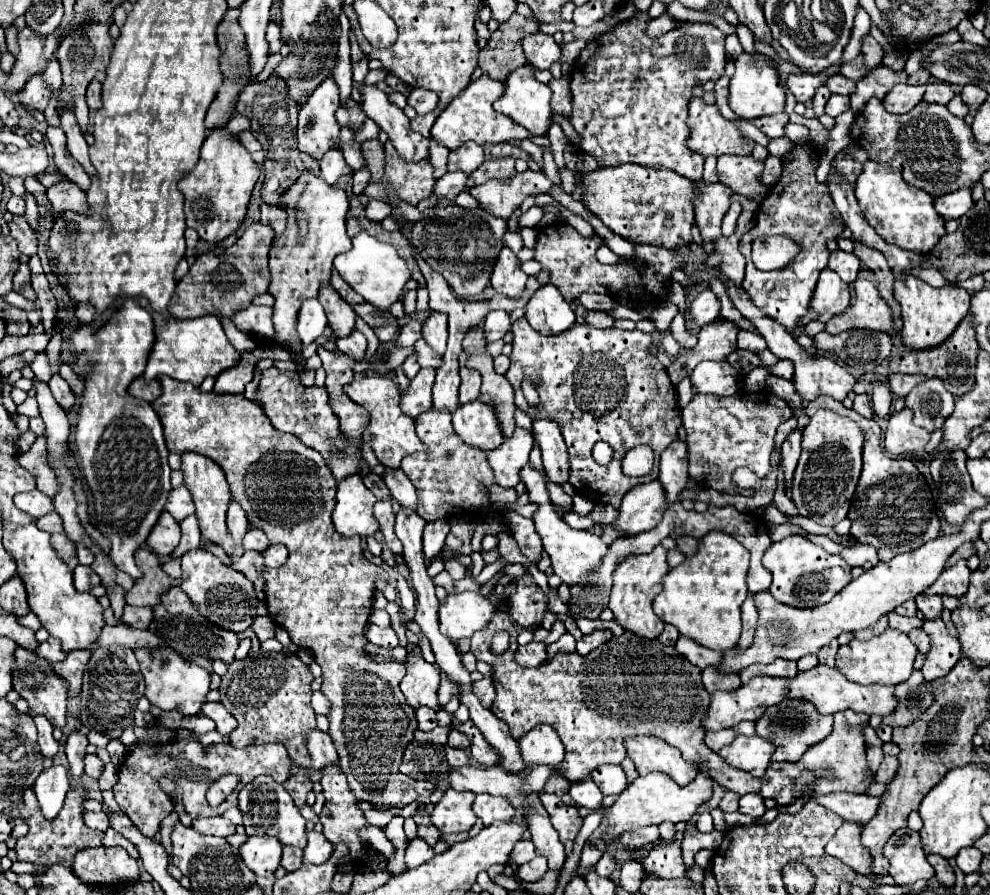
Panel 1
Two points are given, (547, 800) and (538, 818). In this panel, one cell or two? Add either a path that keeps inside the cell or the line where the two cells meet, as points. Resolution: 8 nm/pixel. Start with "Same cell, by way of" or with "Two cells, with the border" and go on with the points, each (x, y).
Two cells, with the border (540, 794), (542, 805), (550, 816), (552, 827), (558, 832), (561, 844), (564, 846), (565, 856), (567, 856)

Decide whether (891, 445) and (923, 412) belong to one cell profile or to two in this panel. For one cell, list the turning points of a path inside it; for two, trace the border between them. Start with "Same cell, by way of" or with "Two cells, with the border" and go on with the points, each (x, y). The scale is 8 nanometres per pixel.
Two cells, with the border (905, 406), (913, 411), (914, 425), (917, 425), (922, 429), (926, 429), (926, 431), (931, 434)

